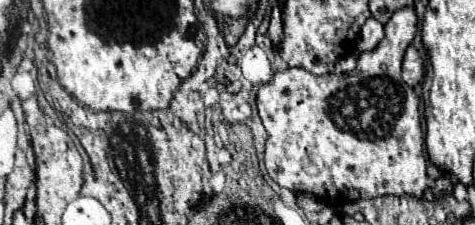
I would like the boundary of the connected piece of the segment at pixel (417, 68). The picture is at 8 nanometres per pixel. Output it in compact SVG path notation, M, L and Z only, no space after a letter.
M413 45L407 47L405 59L403 59L403 81L409 87L415 87L423 79L423 59L419 57L417 49Z

